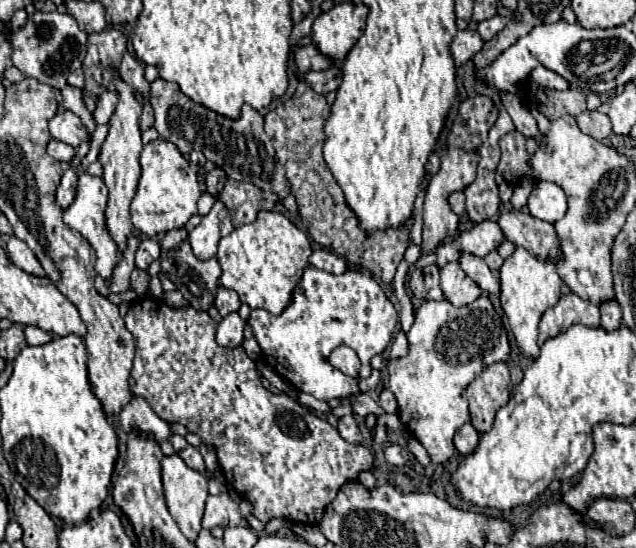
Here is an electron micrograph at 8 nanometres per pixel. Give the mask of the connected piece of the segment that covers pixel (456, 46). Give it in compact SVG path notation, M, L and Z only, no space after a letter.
M470 28L458 30L454 40L452 40L452 46L450 46L456 66L466 64L482 48L482 44L484 42L482 42L482 38L480 38L480 34L476 30L470 30Z

